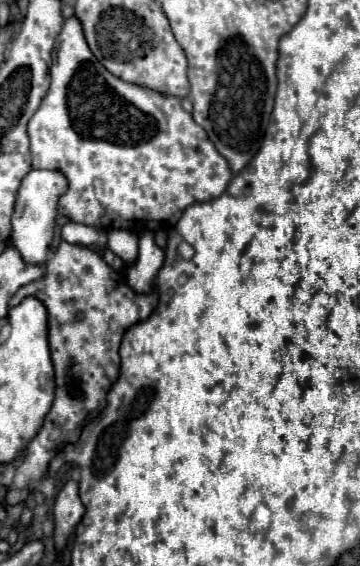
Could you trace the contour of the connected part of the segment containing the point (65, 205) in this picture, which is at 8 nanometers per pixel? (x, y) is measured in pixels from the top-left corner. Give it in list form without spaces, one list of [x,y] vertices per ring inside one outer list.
[[[73,16],[63,22],[57,38],[61,42],[55,48],[55,58],[49,68],[51,86],[29,120],[27,134],[31,140],[33,168],[63,172],[69,182],[67,192],[59,198],[59,214],[107,232],[117,228],[171,230],[189,204],[207,202],[225,192],[233,176],[229,164],[219,156],[211,140],[207,140],[207,132],[181,108],[179,98],[125,82],[107,72],[87,48],[81,24]]]

